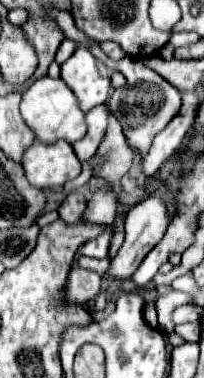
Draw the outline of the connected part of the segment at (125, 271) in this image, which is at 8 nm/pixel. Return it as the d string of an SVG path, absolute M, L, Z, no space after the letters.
M151 195L143 203L137 203L125 217L125 243L119 249L119 253L111 257L111 267L107 273L117 279L131 277L141 265L141 261L145 259L145 255L163 239L163 233L167 231L169 221L171 221L171 213L163 195Z

